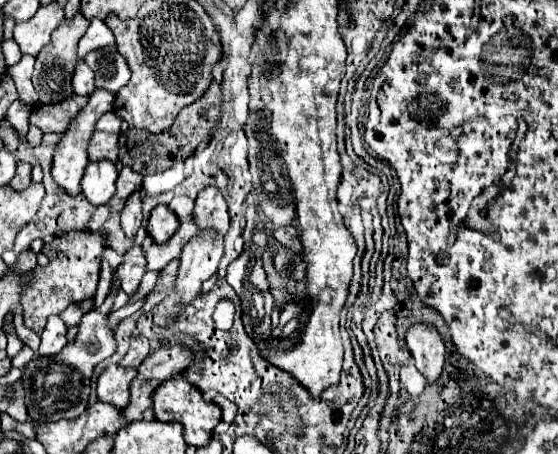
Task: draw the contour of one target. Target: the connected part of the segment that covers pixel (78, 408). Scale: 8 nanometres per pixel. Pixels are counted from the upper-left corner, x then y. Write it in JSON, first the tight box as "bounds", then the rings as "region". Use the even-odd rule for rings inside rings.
{"bounds":[24,284,120,420],"region":[[[116,284],[108,296],[108,300],[82,316],[78,324],[78,334],[74,344],[68,344],[58,356],[48,358],[34,358],[26,370],[24,370],[24,394],[28,396],[28,414],[32,420],[60,420],[60,418],[72,418],[84,412],[88,406],[90,396],[90,376],[98,362],[106,360],[116,350],[116,338],[114,332],[108,328],[106,316],[110,314],[112,302],[116,292],[120,290],[120,284]]]}

